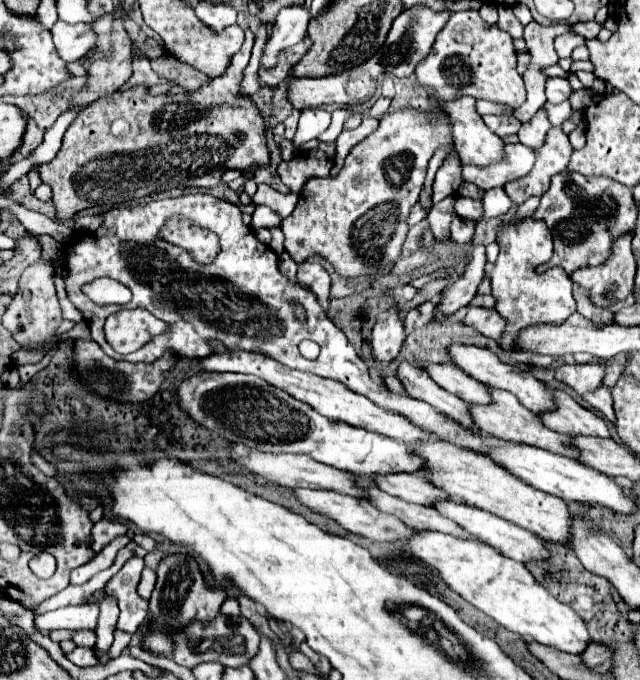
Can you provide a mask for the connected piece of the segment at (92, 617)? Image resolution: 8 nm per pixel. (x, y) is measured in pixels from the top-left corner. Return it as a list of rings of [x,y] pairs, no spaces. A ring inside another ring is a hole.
[[[78,605],[78,607],[62,607],[56,611],[48,611],[34,619],[34,631],[48,635],[56,629],[78,629],[78,627],[96,627],[98,621],[98,605]]]

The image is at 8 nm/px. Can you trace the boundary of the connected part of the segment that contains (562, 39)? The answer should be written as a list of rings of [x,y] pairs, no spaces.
[[[568,33],[568,35],[560,35],[560,37],[556,37],[556,53],[558,53],[558,57],[570,57],[570,53],[572,53],[572,49],[574,47],[578,47],[578,45],[582,45],[584,43],[584,37],[580,37],[580,35],[576,35],[576,33]]]

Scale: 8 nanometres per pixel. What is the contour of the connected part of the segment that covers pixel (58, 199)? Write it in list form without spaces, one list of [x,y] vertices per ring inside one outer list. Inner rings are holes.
[[[246,29],[246,41],[242,49],[232,57],[232,67],[228,67],[222,77],[210,79],[210,83],[196,93],[152,95],[144,85],[136,85],[124,91],[116,91],[114,95],[106,95],[104,99],[98,99],[86,107],[70,123],[56,157],[50,163],[38,165],[42,183],[50,185],[52,189],[52,201],[58,215],[62,219],[72,219],[82,209],[108,203],[118,205],[174,187],[216,187],[222,179],[224,169],[254,171],[262,165],[268,165],[270,159],[262,115],[250,99],[238,95],[238,85],[250,61],[254,39],[256,35]],[[238,133],[244,135],[244,141],[238,141]]]

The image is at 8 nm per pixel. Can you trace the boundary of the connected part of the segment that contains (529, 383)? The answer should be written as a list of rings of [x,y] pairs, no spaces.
[[[452,345],[450,349],[450,357],[454,359],[454,363],[464,371],[468,373],[470,377],[478,379],[480,383],[488,385],[488,387],[496,387],[496,389],[504,389],[504,391],[510,391],[514,393],[520,403],[524,403],[524,407],[536,411],[536,413],[548,413],[548,411],[556,411],[556,401],[554,401],[554,393],[548,385],[544,385],[542,381],[534,379],[530,373],[526,371],[520,371],[518,367],[514,365],[508,365],[508,363],[502,363],[492,351],[488,349],[480,349],[480,347],[470,347],[470,345]]]

